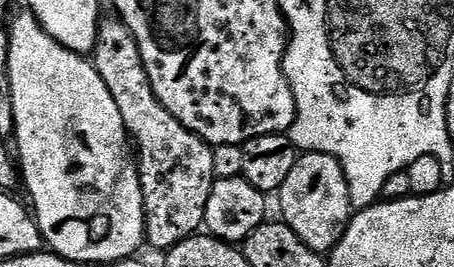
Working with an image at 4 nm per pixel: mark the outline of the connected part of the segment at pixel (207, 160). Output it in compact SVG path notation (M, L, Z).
M114 18L104 21L99 47L95 52L95 63L103 82L107 82L107 90L111 90L111 98L115 98L115 106L119 106L119 114L123 114L125 128L139 153L137 173L141 175L141 189L145 203L145 239L148 247L162 248L162 250L174 248L187 237L198 235L202 231L207 200L211 198L213 182L219 176L218 153L206 140L191 134L191 130L187 130L187 126L183 126L183 122L179 122L179 118L175 118L175 114L171 114L171 110L167 110L167 106L163 106L163 102L155 96L137 40L124 20Z

